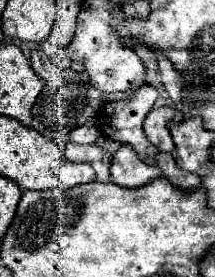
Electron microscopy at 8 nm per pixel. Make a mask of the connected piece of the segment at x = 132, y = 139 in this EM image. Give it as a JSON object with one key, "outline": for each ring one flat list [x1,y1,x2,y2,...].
{"outline":[[143,85,133,95,103,105,99,115,99,127,103,135,121,145,131,145,141,159,155,157,159,149,155,149,155,145,151,145,143,133,143,121,147,113,153,109,155,99,157,89,151,85]]}

